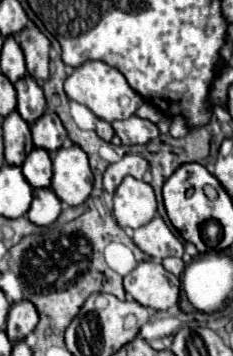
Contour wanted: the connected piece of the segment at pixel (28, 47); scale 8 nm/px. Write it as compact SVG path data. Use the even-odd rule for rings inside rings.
M27 27L17 35L17 41L25 53L27 73L35 81L47 81L49 79L49 39L37 27Z

